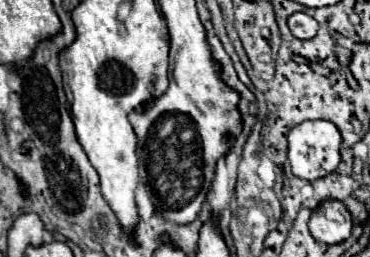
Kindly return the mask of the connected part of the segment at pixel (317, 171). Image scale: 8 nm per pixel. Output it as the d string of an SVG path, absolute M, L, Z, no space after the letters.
M303 121L295 125L289 133L289 163L291 163L293 175L307 179L307 181L315 181L319 177L333 173L341 161L339 149L341 149L341 135L333 123Z

